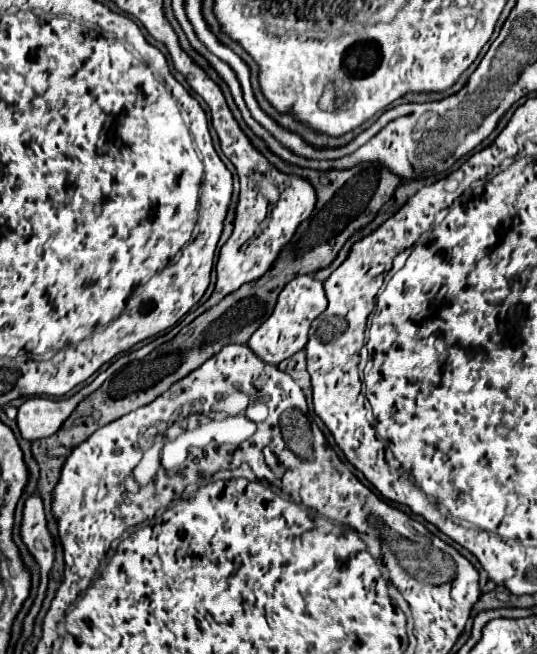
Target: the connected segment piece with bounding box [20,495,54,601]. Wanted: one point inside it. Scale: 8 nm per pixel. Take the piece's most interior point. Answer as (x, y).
(33, 530)

